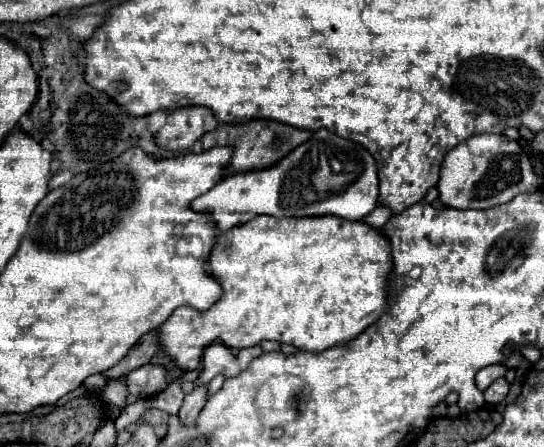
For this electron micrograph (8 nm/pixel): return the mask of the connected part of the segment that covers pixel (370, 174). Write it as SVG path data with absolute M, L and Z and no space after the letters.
M319 129L307 141L289 153L273 169L233 173L223 177L207 193L191 201L191 209L207 213L219 231L243 225L257 215L283 217L323 217L335 215L357 221L377 207L379 179L375 159L349 139L327 129Z

